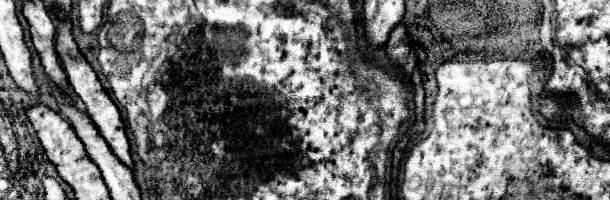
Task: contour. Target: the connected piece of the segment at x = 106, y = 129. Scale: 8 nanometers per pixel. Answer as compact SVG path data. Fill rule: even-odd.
M60 16L60 24L58 24L58 36L56 36L56 52L62 60L62 66L66 70L66 76L68 76L68 82L72 86L72 90L76 92L76 96L86 104L86 110L88 110L88 116L90 120L96 124L96 128L100 130L100 134L104 136L104 140L108 142L108 146L112 148L114 156L122 162L122 164L128 164L130 170L134 170L134 160L130 156L130 144L128 144L128 138L126 138L126 130L124 130L124 122L122 122L122 116L120 116L120 110L118 106L110 100L110 96L104 92L96 72L92 70L92 66L88 64L88 60L80 54L76 42L72 40L72 34L70 34L70 24L64 16Z

